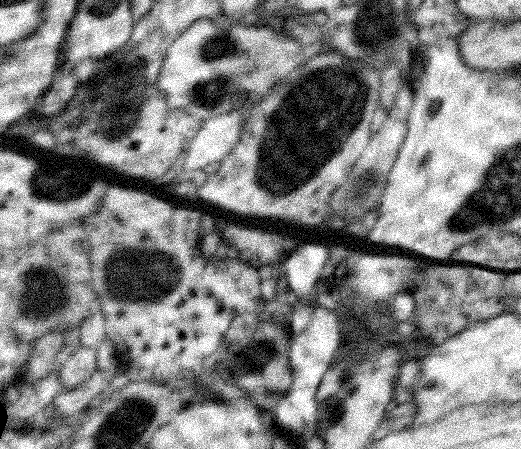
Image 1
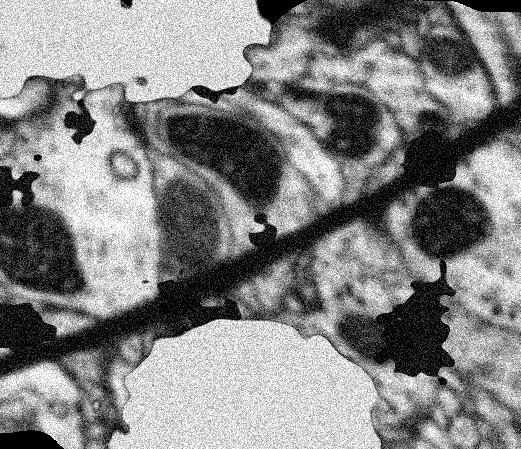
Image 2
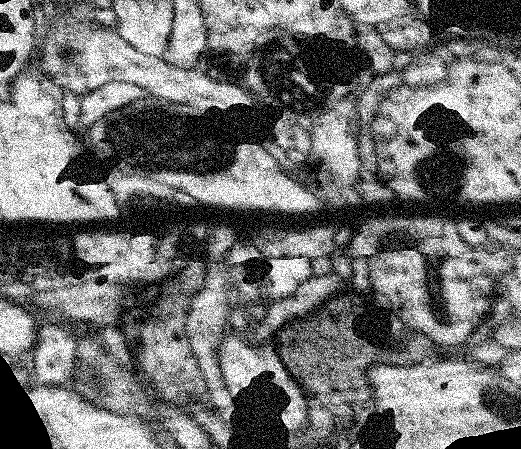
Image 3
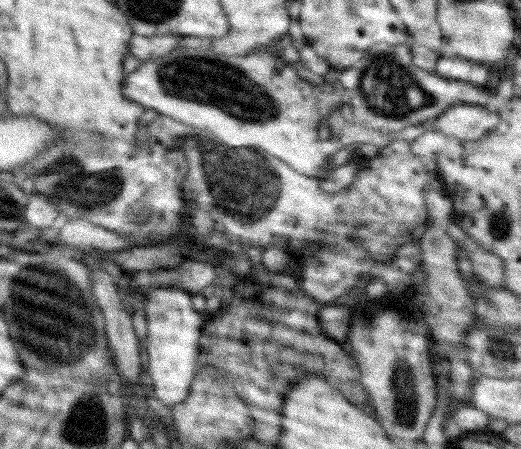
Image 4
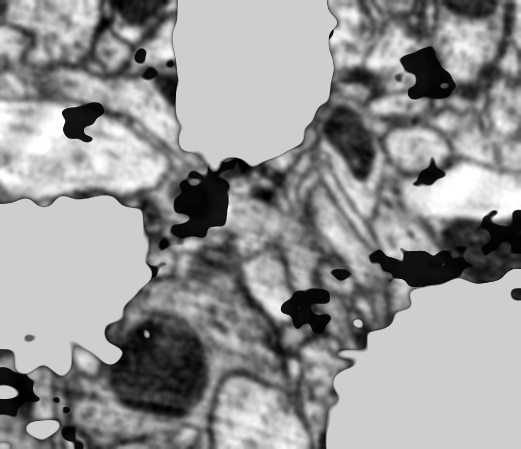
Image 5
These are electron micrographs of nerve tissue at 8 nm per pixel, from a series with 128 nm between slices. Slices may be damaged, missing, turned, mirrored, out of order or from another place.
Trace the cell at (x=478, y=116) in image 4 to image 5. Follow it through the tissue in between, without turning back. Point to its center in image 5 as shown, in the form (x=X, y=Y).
(x=413, y=147)

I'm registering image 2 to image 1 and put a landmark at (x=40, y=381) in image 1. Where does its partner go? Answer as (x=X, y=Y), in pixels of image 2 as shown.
(x=502, y=444)

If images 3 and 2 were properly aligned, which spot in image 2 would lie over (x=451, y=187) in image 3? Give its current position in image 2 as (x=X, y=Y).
(x=437, y=240)

